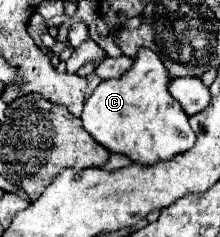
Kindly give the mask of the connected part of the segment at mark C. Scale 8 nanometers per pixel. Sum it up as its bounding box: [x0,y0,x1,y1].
[80,48,196,164]

